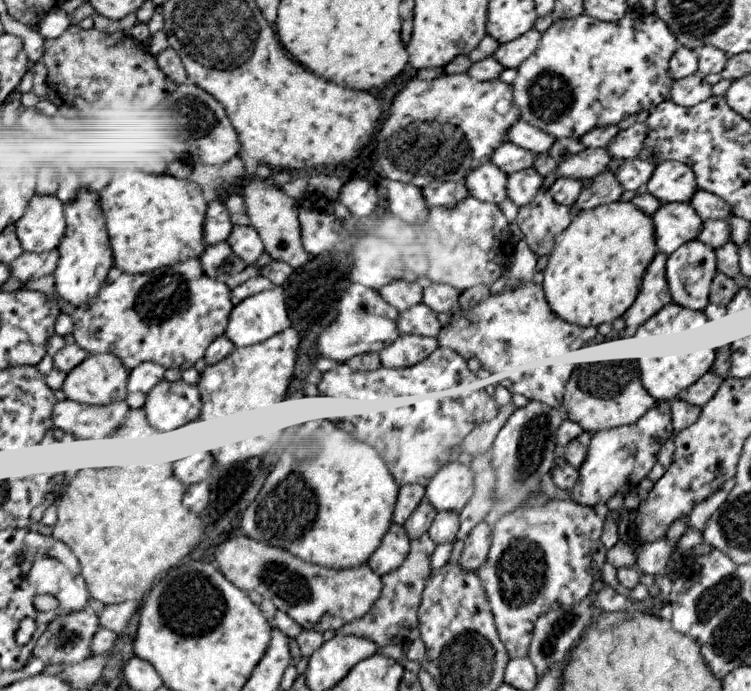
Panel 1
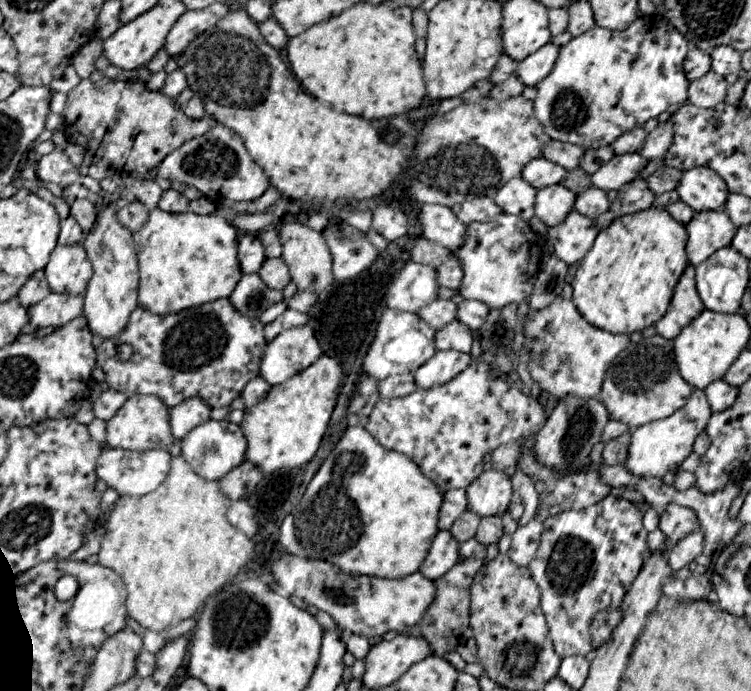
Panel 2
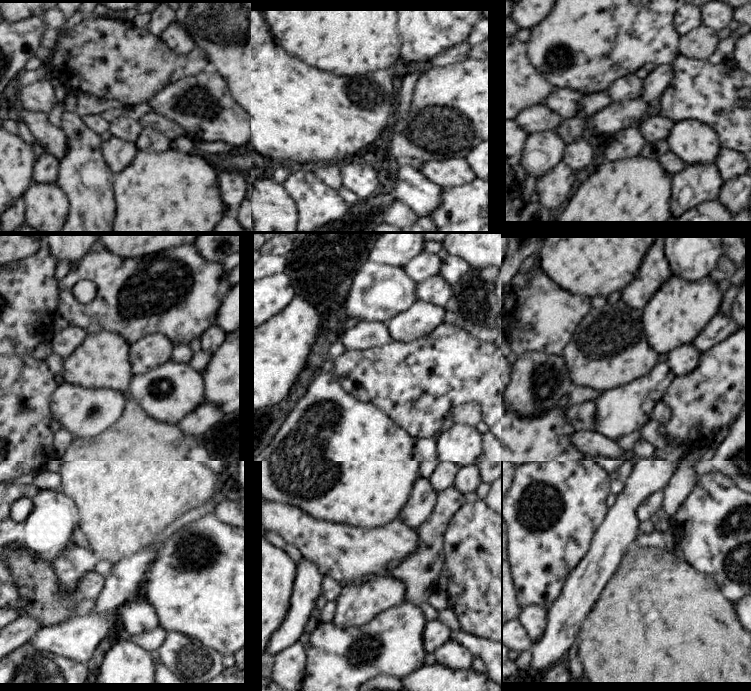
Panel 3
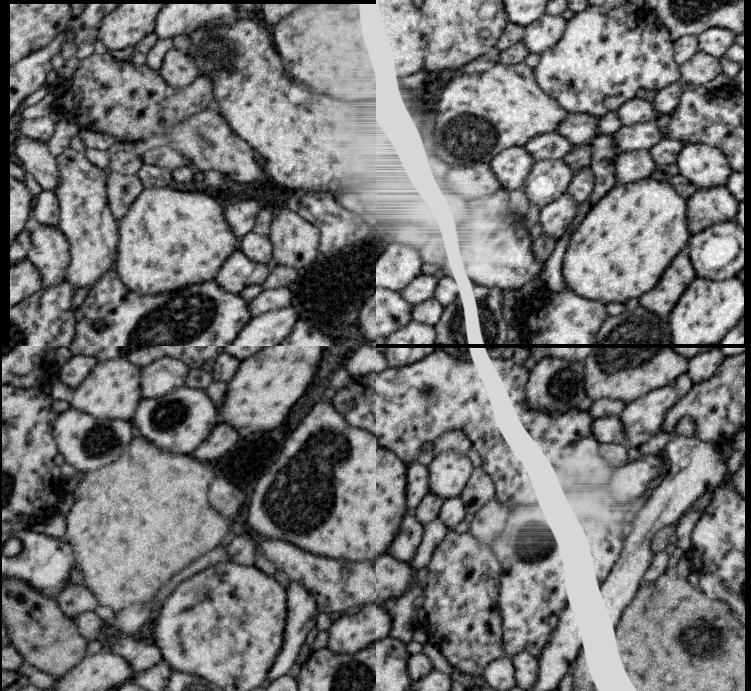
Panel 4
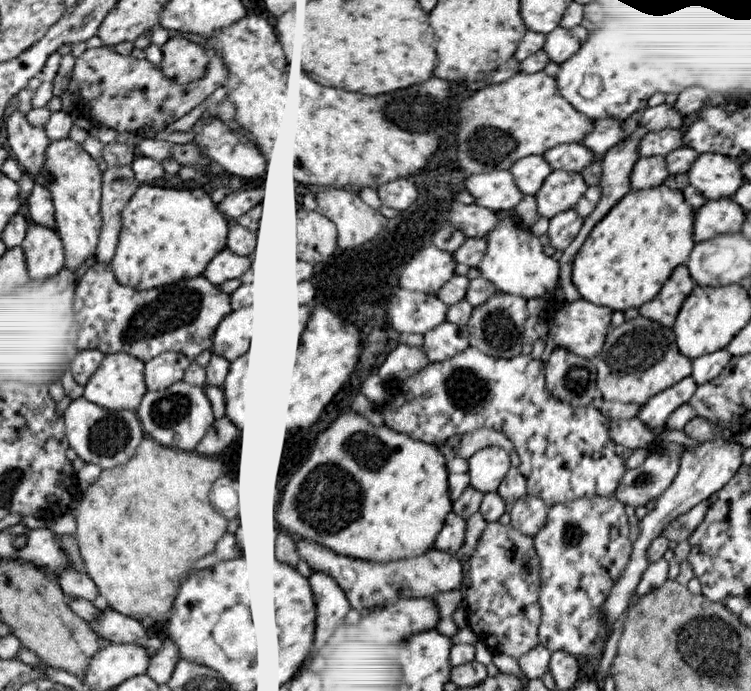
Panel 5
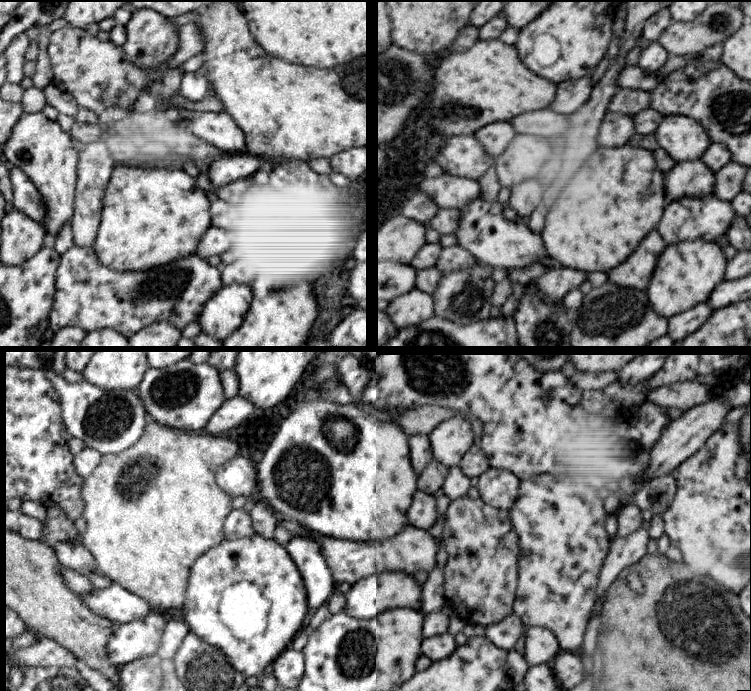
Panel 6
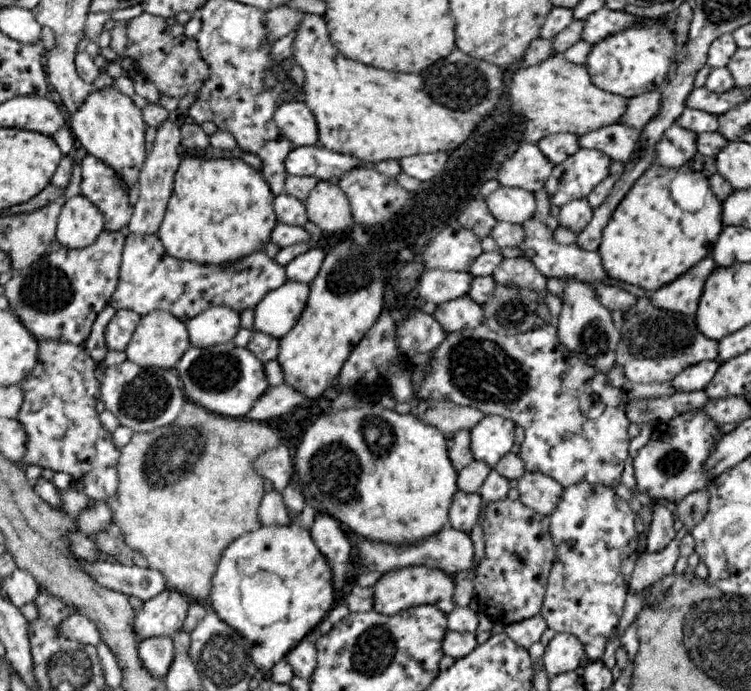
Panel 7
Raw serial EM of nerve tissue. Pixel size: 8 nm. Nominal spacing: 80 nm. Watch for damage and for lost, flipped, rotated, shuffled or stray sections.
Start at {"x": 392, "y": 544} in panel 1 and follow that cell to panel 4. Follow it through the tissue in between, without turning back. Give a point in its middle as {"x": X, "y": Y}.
{"x": 405, "y": 543}

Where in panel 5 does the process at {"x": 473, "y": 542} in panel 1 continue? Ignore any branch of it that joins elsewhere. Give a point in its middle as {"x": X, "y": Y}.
{"x": 528, "y": 515}

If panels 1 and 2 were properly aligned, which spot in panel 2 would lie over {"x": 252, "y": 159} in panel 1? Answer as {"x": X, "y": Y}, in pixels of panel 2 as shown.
{"x": 274, "y": 193}

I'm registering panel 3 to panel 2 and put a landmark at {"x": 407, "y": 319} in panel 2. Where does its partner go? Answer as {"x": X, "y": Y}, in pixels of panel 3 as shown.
{"x": 383, "y": 269}

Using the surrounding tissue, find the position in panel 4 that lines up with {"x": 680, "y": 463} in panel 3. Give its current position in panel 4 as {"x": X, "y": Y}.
{"x": 690, "y": 491}

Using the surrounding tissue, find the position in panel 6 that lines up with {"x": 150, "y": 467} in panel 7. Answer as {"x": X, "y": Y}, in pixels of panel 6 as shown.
{"x": 122, "y": 487}

